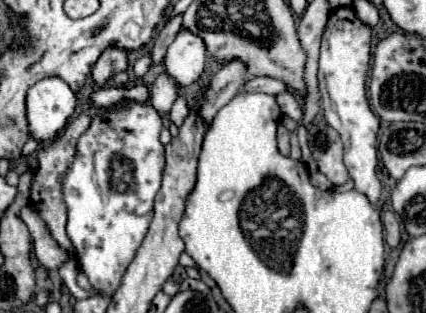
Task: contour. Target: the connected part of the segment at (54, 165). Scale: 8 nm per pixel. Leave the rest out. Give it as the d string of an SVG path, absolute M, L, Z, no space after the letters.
M87 113L79 115L77 119L73 119L65 129L63 133L49 145L45 145L41 151L37 151L37 161L39 161L39 169L35 173L35 179L33 179L33 185L31 185L31 197L29 197L29 205L41 215L41 219L47 223L53 239L69 253L69 255L75 255L75 249L71 245L71 239L67 237L67 231L65 231L65 223L67 223L67 209L65 209L65 201L63 201L63 193L61 193L61 181L65 179L65 173L69 169L69 161L73 161L73 153L75 153L75 145L77 145L77 139L87 131L91 123L91 117Z

